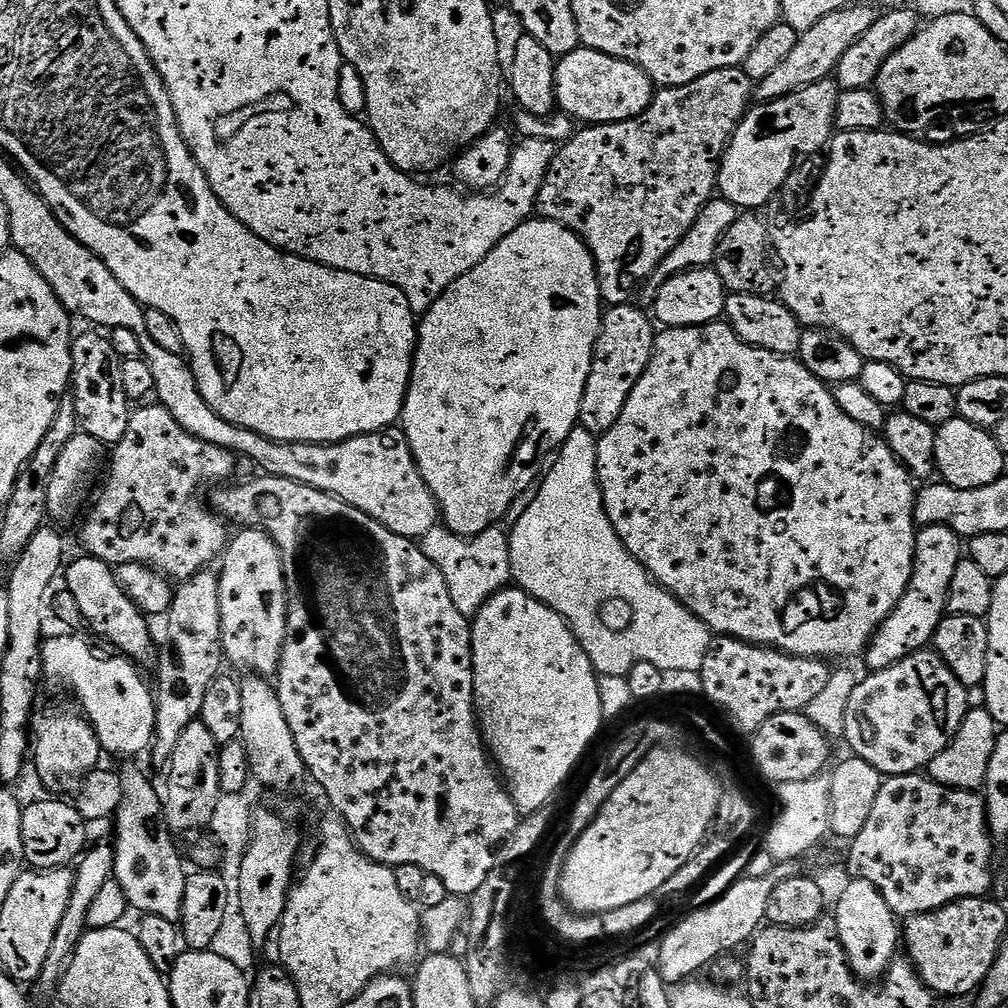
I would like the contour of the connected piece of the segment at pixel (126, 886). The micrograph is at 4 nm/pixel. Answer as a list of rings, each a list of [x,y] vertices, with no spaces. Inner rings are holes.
[[[140,772],[123,773],[122,802],[114,817],[114,879],[120,883],[128,899],[129,909],[146,916],[179,921],[182,914],[182,894],[188,876],[184,860],[176,849],[174,833],[164,816],[164,800],[156,788]]]

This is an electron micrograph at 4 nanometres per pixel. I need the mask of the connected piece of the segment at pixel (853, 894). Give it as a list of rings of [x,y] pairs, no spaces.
[[[849,879],[847,883],[848,885],[841,890],[840,897],[836,900],[836,913],[834,913],[836,929],[840,935],[840,945],[844,947],[848,967],[856,978],[865,982],[876,982],[888,971],[893,960],[897,959],[896,947],[899,949],[902,944],[902,924],[892,913],[890,906],[886,906],[886,898],[882,898],[882,894],[878,894],[878,890],[870,886],[870,882]]]

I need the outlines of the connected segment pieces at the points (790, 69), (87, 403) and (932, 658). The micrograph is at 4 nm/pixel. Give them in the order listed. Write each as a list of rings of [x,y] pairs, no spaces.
[[[860,2],[852,8],[835,10],[832,14],[826,14],[818,20],[810,30],[800,33],[798,46],[790,53],[781,65],[777,66],[770,75],[762,78],[755,85],[754,96],[757,101],[767,102],[786,98],[790,94],[802,91],[806,86],[814,86],[818,82],[829,79],[835,73],[838,62],[846,55],[846,50],[874,26],[877,9],[867,8],[864,2]]]
[[[88,330],[75,337],[72,341],[72,379],[70,381],[70,394],[74,398],[74,410],[78,421],[79,431],[90,434],[90,438],[98,438],[106,446],[115,446],[122,434],[126,434],[126,426],[130,422],[133,409],[126,398],[126,389],[122,386],[122,357],[117,354],[111,339],[103,331]]]
[[[934,650],[915,652],[902,658],[902,662],[865,677],[857,683],[854,694],[850,694],[850,706],[846,706],[842,740],[852,747],[851,755],[870,762],[870,766],[874,766],[874,770],[878,770],[884,778],[927,769],[929,762],[946,750],[962,726],[964,715],[970,711],[968,689],[954,678],[950,666],[946,666],[944,659]]]

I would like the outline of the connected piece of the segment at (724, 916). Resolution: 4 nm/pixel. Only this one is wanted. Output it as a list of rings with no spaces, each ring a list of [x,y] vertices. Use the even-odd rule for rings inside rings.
[[[781,859],[772,869],[770,874],[762,878],[750,879],[741,877],[718,900],[710,906],[700,908],[682,919],[672,927],[665,936],[658,950],[656,967],[665,984],[678,986],[697,975],[708,962],[717,961],[721,956],[744,943],[751,941],[752,937],[760,930],[767,919],[766,906],[774,887],[786,882],[786,878],[801,875],[800,860]]]

